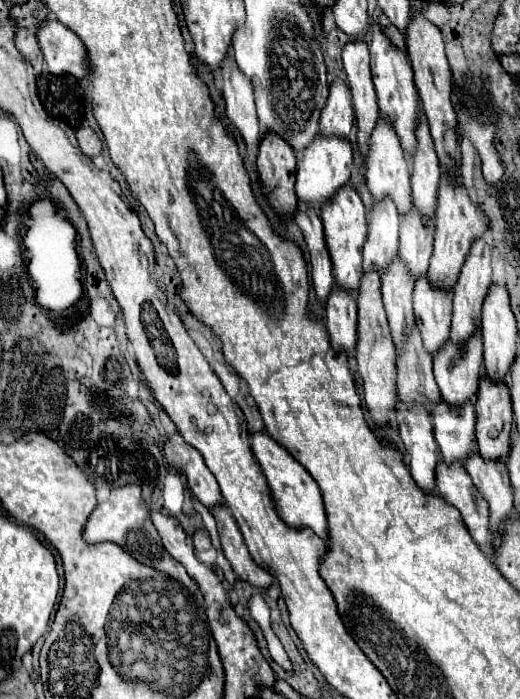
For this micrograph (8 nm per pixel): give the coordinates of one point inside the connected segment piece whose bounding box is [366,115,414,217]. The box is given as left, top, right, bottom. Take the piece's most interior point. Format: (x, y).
(388, 177)

